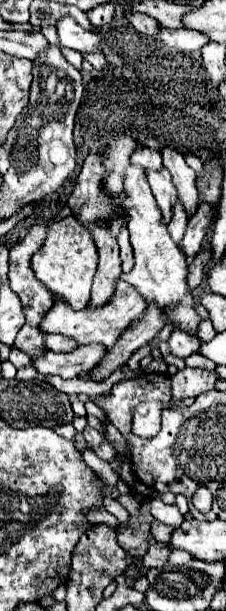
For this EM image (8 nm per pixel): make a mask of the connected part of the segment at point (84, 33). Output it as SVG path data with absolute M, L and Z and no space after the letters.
M64 16L58 20L58 38L60 38L62 46L66 46L70 50L78 50L82 54L102 50L102 38L96 32L82 28L70 16Z

